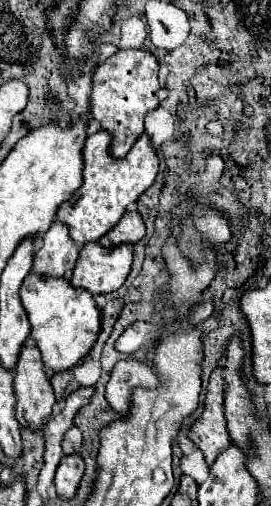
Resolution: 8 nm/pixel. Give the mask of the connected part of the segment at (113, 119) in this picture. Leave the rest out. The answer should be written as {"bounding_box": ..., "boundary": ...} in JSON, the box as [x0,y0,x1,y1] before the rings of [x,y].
{"bounding_box":[90,49,158,159],"boundary":[[[120,49],[108,61],[100,63],[92,73],[92,93],[90,93],[90,115],[112,135],[110,155],[116,159],[126,157],[132,143],[144,133],[144,117],[154,111],[158,101],[158,61],[152,53],[144,49]]]}

